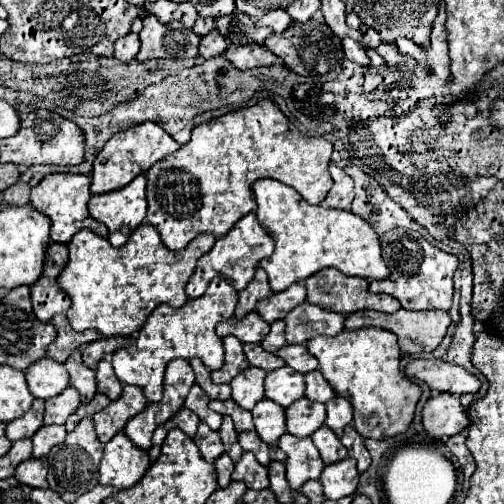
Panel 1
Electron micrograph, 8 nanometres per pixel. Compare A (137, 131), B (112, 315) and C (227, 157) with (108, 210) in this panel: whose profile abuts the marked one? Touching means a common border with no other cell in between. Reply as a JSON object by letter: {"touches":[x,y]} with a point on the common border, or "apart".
{"A":{"touches":[118,189]},"B":{"touches":[127,238]},"C":{"touches":[145,196]}}

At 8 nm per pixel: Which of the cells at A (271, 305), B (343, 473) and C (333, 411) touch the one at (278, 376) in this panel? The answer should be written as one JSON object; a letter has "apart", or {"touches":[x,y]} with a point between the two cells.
{"A":"apart","B":"apart","C":"apart"}

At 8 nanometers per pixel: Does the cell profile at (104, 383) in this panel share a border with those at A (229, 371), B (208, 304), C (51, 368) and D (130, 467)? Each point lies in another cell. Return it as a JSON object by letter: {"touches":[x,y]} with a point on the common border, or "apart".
{"A":"apart","B":{"touches":[114,371]},"C":"apart","D":"apart"}

